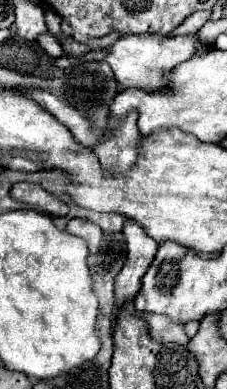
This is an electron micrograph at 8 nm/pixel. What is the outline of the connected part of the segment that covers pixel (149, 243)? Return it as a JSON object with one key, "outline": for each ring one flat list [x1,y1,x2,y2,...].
{"outline":[[124,222,122,232,128,244,128,258,116,278,116,290,114,290,116,314,126,302,130,302,138,294,142,286,142,276,150,268,154,254,158,250,158,244,154,242,154,238,150,238,140,226,134,226,134,222]]}

